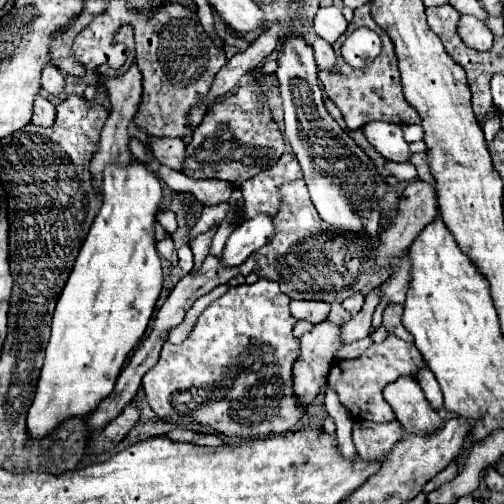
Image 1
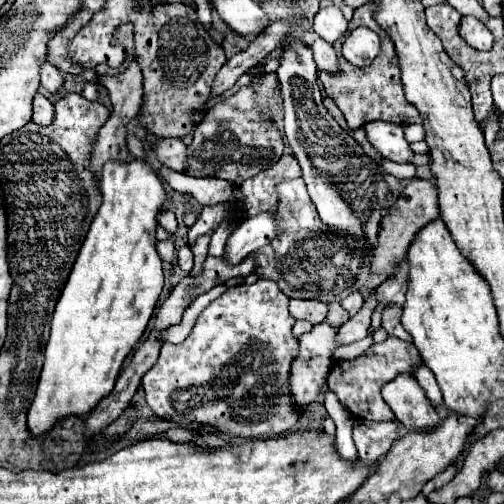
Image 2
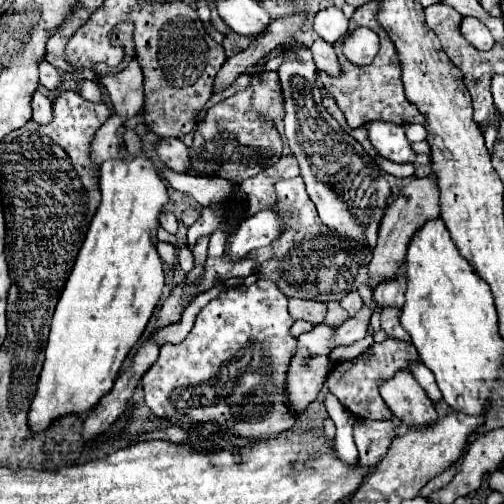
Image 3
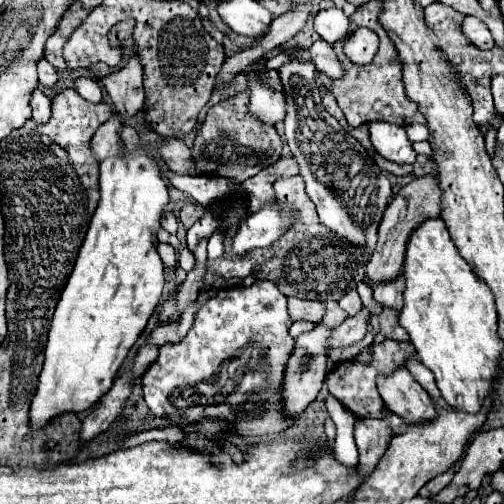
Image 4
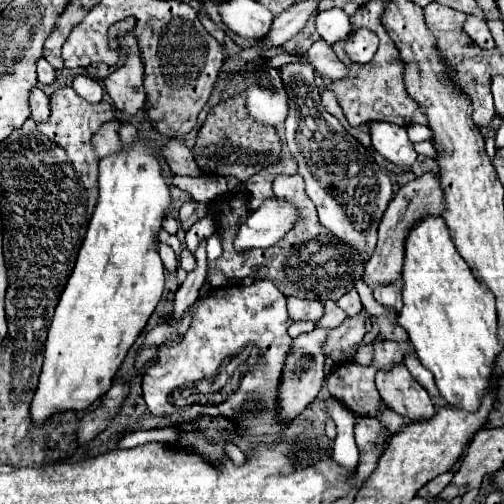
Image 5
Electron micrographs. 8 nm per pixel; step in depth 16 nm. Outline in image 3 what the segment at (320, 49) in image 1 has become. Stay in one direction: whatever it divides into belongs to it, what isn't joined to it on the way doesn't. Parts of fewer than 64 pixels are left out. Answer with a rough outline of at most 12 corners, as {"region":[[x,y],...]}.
{"region":[[312,44],[316,68],[330,76],[342,72],[332,44]]}

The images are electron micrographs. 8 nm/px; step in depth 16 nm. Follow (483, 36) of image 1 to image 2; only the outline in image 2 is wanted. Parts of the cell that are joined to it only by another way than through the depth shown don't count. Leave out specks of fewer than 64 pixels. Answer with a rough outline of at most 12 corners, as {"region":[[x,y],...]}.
{"region":[[474,16],[458,32],[476,50],[490,50],[492,32]]}

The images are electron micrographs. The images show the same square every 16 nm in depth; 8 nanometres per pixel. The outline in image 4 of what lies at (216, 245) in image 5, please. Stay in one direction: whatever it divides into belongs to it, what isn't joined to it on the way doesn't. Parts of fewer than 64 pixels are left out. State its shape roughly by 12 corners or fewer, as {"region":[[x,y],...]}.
{"region":[[214,232],[208,242],[208,258],[224,254],[224,232]]}

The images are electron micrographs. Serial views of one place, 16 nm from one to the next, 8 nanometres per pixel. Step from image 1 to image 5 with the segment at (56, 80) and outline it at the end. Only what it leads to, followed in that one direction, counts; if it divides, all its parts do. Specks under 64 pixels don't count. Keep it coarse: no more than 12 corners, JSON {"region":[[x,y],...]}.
{"region":[[44,58],[38,60],[38,80],[56,82],[56,70]]}

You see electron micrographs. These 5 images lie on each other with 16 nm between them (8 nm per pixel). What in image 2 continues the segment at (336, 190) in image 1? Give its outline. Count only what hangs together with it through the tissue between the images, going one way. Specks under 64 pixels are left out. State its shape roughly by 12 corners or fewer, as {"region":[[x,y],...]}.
{"region":[[312,48],[276,76],[320,218],[376,244],[388,182],[326,112]]}

